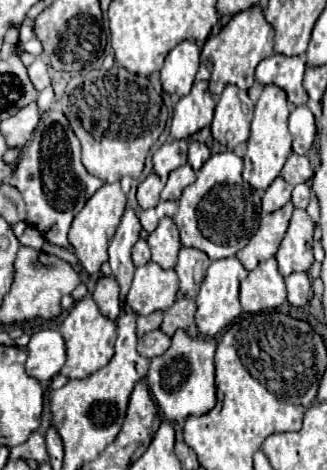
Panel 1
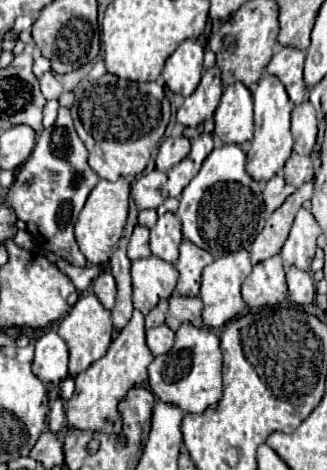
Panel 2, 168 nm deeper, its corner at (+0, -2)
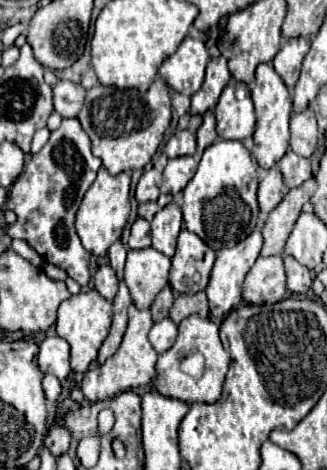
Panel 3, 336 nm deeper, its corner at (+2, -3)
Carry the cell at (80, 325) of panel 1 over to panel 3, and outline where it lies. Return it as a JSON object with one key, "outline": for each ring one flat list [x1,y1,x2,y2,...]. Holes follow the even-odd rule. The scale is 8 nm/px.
{"outline":[[95,289,89,293,77,293,71,295,67,301,59,305,59,315,57,315,57,335,63,337,69,347,71,347,71,369,73,373,85,373,89,365,97,359,99,347,105,341,107,333,111,327,111,303,97,295]]}

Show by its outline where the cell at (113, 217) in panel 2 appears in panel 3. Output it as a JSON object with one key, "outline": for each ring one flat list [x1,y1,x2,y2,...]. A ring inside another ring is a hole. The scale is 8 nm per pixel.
{"outline":[[103,167,97,173,95,183,89,187,89,191,85,193,81,207,77,211,77,221,75,221,75,229,77,235,83,243,83,247,97,257,103,257,107,253,107,249,121,237,123,227,127,223,131,205,129,205,129,185,131,185,131,177,129,173,121,173,111,177]]}

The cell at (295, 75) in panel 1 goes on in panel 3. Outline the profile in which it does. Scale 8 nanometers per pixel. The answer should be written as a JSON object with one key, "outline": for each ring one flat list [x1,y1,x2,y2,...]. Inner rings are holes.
{"outline":[[283,39,279,53,273,59,273,67,283,79,283,83,289,89,289,95,293,95,293,87,299,79,301,63,309,51,309,41,307,39]]}

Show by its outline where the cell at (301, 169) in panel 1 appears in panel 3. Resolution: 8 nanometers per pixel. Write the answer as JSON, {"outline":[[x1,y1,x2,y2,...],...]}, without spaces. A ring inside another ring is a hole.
{"outline":[[287,151,285,157,277,163,279,171,283,173,285,185,287,187,299,187,301,183,305,183,307,179,311,179,311,163,309,159,295,155,293,151]]}

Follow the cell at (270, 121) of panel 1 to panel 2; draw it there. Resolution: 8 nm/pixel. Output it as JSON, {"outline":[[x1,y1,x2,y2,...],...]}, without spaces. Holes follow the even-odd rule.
{"outline":[[265,74,257,82,257,88,253,90,253,100,255,100,255,136,251,140,251,150,247,154,247,172,255,180,269,180,285,166,287,158,291,156,293,138,289,130,289,118,293,102,289,100,285,86,279,82,279,78,271,74]]}

